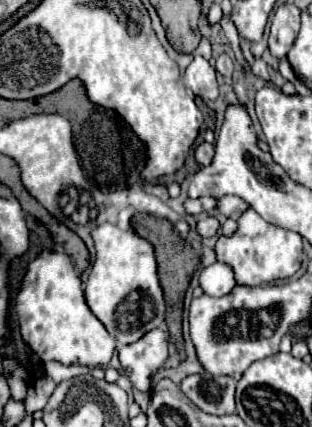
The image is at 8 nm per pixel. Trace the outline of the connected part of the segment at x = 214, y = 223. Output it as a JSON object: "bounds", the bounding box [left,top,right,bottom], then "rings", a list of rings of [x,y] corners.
{"bounds":[197,217,221,238],"rings":[[[207,217],[205,221],[199,221],[199,223],[197,223],[197,233],[199,233],[201,237],[209,238],[215,235],[220,227],[221,225],[218,223],[218,220]]]}

